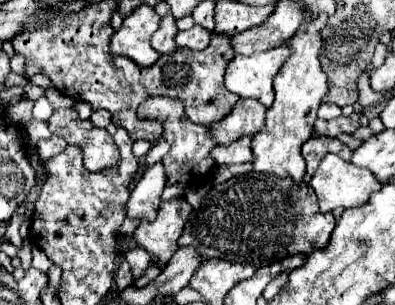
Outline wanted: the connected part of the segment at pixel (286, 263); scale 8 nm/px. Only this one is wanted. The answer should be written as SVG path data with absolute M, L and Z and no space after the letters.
M288 256L288 258L274 264L274 276L280 274L280 272L286 272L286 270L294 270L302 264L304 264L304 256Z

